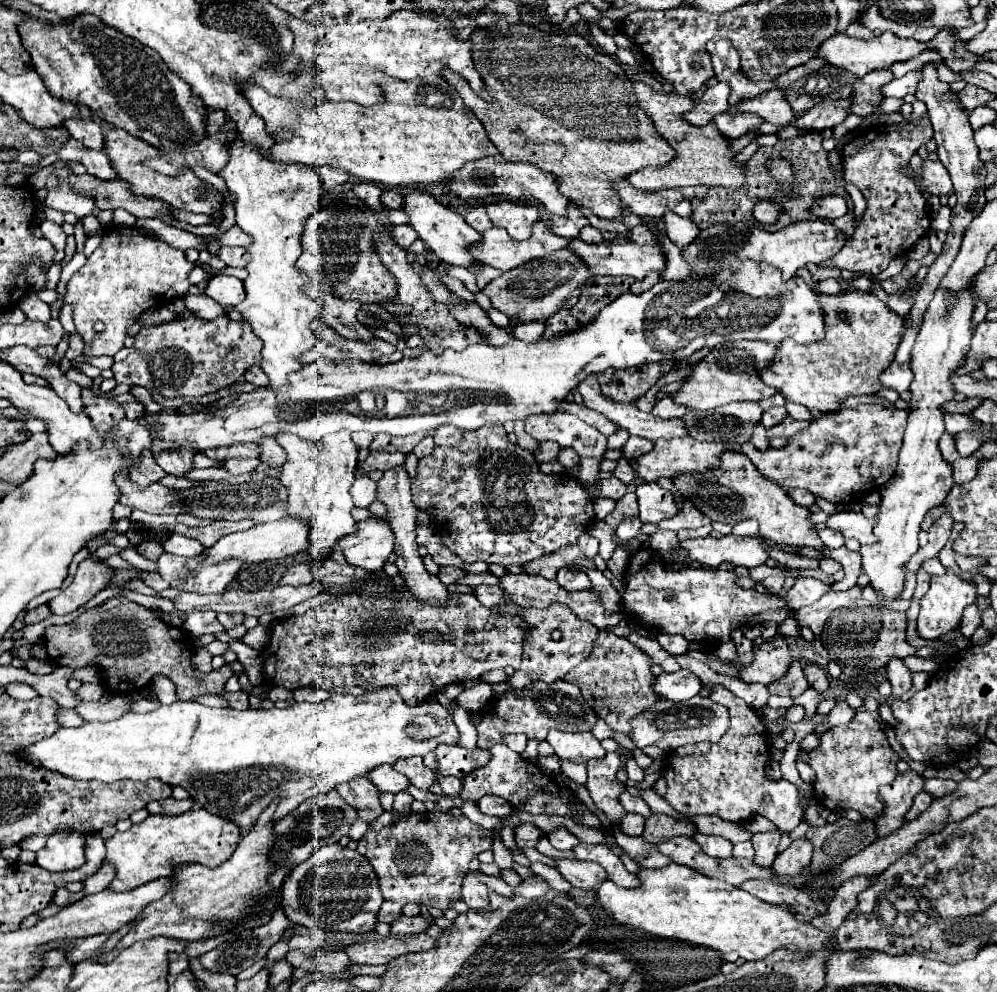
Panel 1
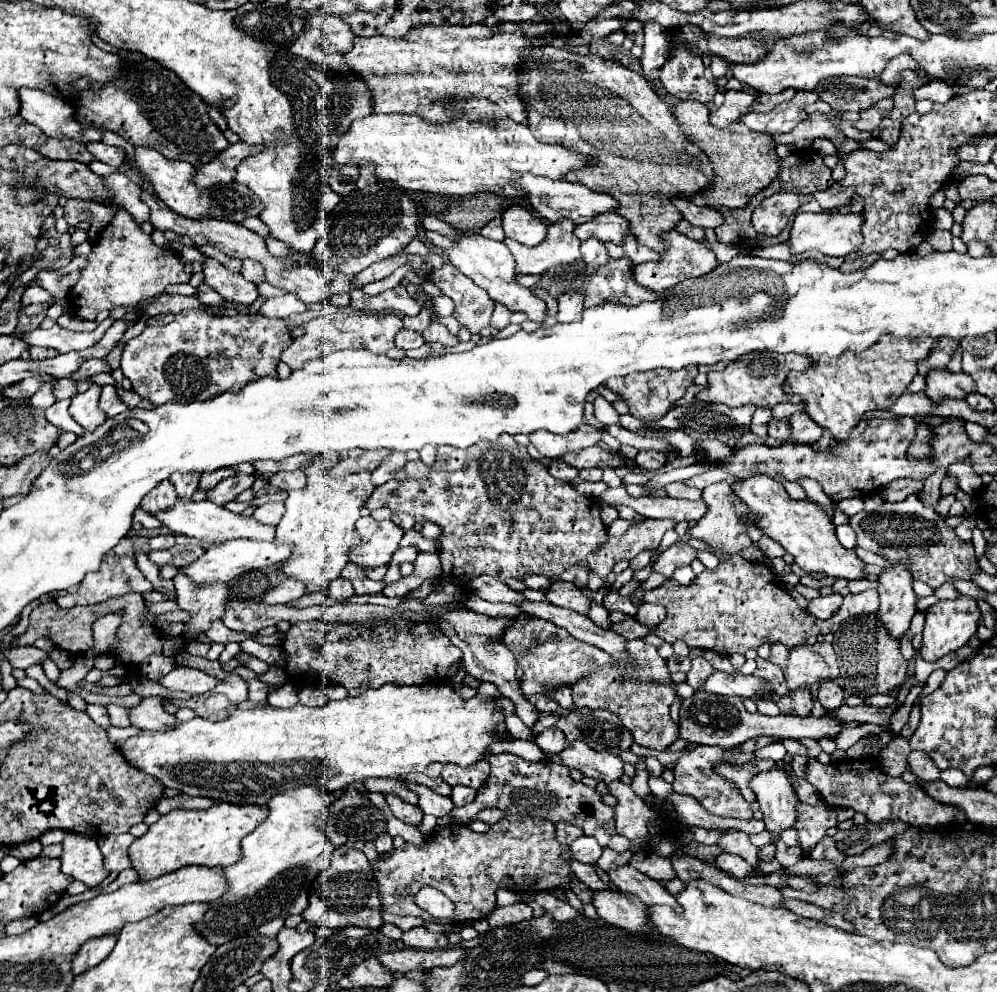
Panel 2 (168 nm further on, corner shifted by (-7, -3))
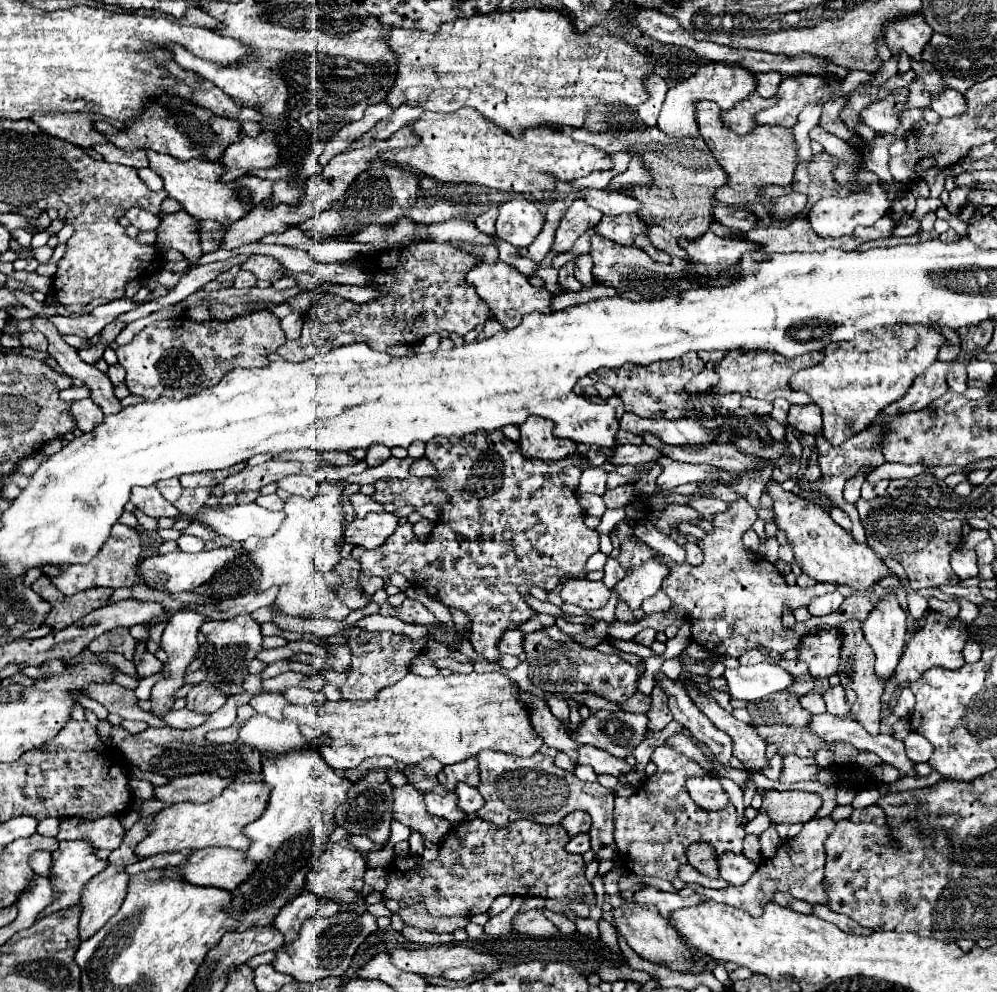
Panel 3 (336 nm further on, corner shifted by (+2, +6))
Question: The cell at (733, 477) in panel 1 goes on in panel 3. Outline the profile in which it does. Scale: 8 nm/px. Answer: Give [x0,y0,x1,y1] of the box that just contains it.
[768,481,892,591]

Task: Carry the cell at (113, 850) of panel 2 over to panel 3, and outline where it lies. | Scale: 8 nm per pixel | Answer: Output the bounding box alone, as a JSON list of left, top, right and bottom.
[58,817,124,851]

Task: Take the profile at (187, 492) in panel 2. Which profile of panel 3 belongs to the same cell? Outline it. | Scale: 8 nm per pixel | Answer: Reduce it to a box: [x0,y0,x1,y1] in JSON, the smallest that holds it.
[156,479,182,503]

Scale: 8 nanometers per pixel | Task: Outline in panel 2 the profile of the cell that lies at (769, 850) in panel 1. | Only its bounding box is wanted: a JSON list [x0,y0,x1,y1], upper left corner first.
[751,768,797,844]

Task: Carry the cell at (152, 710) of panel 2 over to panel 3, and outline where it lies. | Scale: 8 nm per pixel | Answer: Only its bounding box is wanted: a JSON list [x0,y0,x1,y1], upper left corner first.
[164,709,208,729]

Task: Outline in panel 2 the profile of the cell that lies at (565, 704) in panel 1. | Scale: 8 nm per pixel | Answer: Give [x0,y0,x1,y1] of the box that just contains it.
[553,706,633,756]

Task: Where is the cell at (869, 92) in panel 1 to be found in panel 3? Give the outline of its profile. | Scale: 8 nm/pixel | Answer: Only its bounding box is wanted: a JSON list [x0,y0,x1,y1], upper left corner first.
[904,63,946,109]

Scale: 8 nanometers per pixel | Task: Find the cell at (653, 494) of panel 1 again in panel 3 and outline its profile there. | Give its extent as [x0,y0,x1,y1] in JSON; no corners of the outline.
[688,497,730,519]

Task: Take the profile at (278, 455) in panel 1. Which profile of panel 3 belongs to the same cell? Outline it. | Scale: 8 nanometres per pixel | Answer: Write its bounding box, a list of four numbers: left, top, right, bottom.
[278,475,318,497]

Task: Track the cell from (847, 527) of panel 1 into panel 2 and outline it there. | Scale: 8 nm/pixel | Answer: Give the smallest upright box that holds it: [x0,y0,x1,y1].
[855,496,981,588]

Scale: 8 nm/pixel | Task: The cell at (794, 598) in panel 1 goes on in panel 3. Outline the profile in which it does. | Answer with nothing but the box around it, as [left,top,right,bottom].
[808,593,844,617]

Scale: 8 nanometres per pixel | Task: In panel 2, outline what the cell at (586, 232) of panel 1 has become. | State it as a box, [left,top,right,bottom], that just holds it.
[581,238,609,266]

